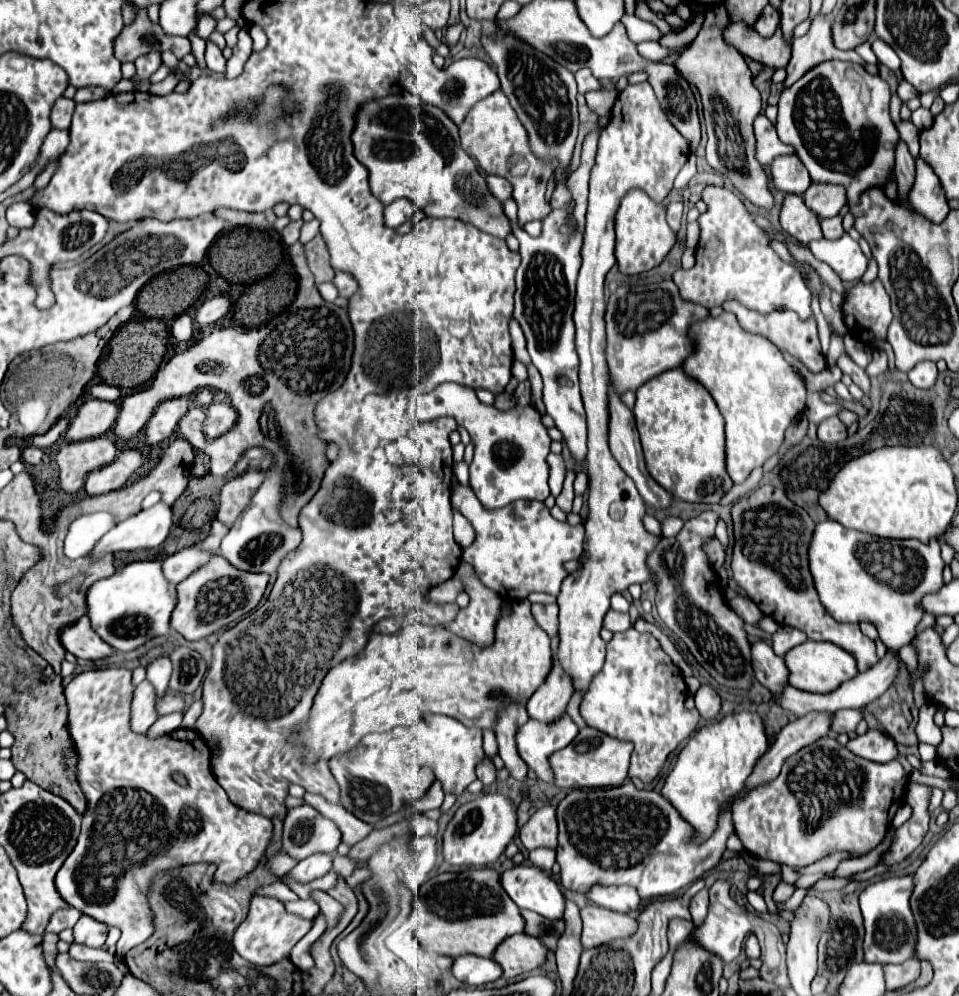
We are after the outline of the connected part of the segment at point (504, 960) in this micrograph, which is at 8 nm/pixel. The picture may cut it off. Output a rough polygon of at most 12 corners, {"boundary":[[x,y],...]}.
{"boundary":[[521,932],[497,946],[493,960],[505,978],[547,962],[537,938]]}

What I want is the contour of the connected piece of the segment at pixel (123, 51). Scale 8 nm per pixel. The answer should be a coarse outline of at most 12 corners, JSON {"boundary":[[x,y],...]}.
{"boundary":[[147,10],[115,40],[115,56],[135,62],[141,54],[169,48],[181,60],[191,40],[163,34]]}

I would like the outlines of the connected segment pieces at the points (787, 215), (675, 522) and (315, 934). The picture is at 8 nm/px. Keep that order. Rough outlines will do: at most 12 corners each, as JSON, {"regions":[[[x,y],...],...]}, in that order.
{"regions":[[[787,194],[781,226],[803,244],[819,240],[821,220],[799,194]],[[679,516],[661,522],[665,536],[675,536],[683,528]],[[320,912],[311,930],[293,947],[290,958],[300,970],[315,965],[310,947],[324,933]]]}

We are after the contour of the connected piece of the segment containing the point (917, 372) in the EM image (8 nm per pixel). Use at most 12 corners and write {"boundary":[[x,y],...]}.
{"boundary":[[921,362],[907,374],[919,390],[931,390],[937,382],[937,366]]}

